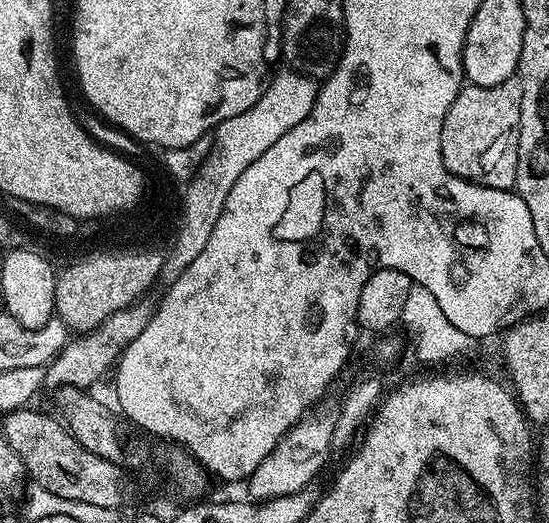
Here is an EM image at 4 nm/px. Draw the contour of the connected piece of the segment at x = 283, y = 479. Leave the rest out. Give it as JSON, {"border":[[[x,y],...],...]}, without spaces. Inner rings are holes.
{"border":[[[331,412],[319,413],[308,413],[307,417],[299,421],[294,428],[285,432],[277,448],[273,448],[273,452],[265,456],[261,464],[257,464],[257,468],[245,482],[245,487],[247,486],[248,492],[251,493],[248,495],[254,501],[265,503],[270,498],[300,494],[308,489],[312,485],[310,482],[322,472],[333,453],[331,441],[333,440],[335,415]]]}

